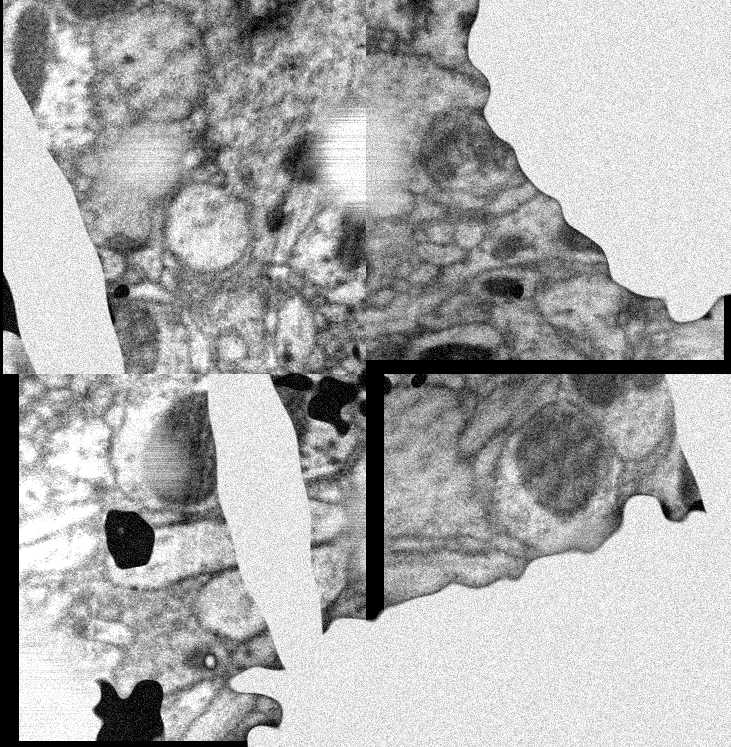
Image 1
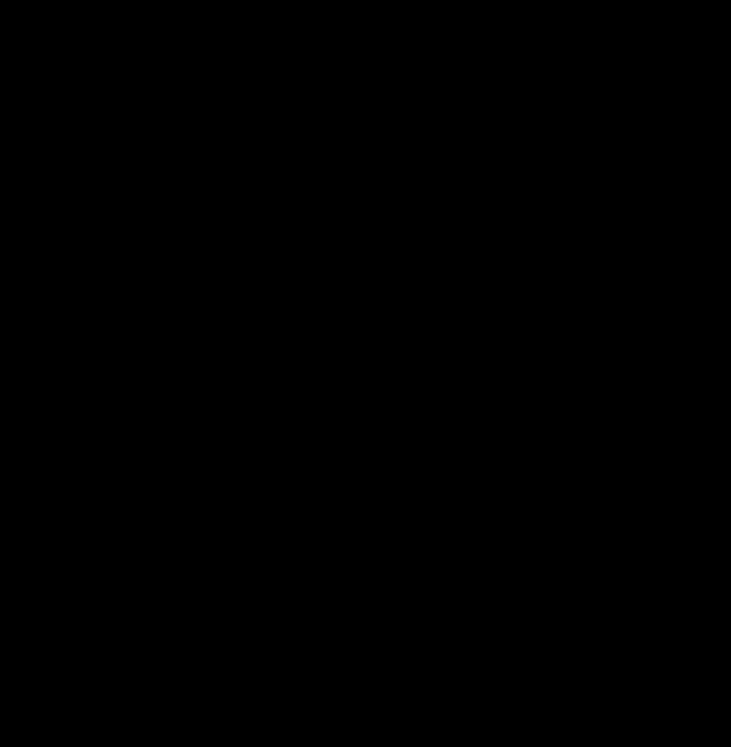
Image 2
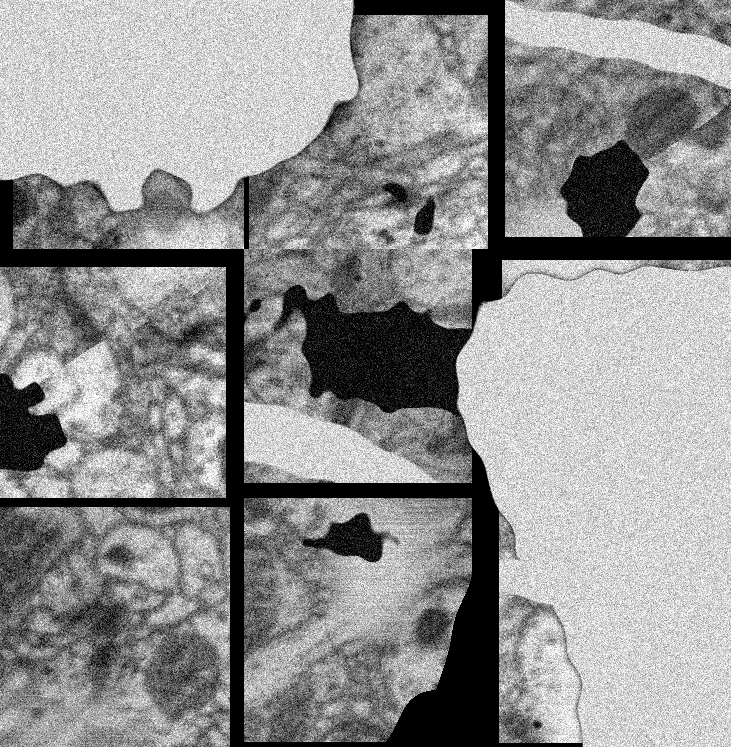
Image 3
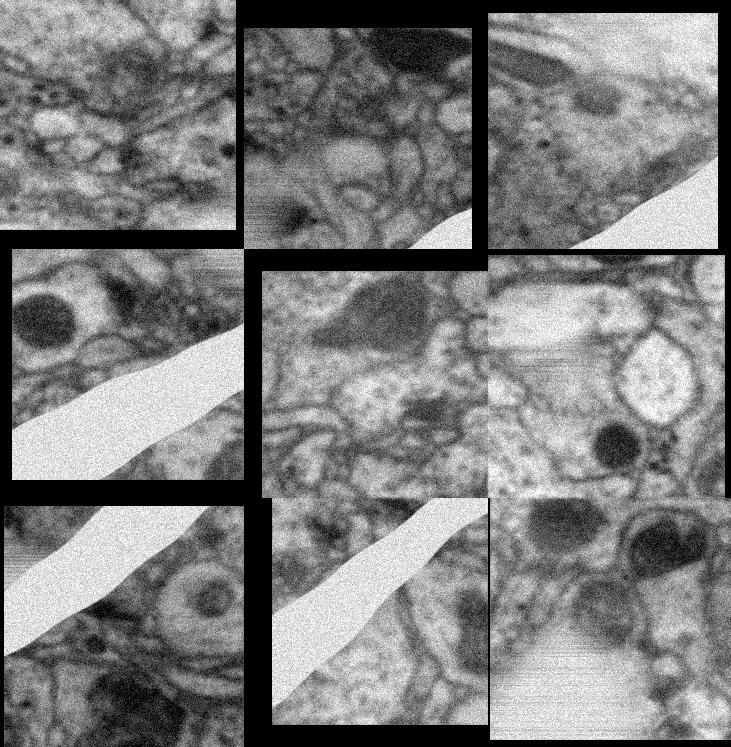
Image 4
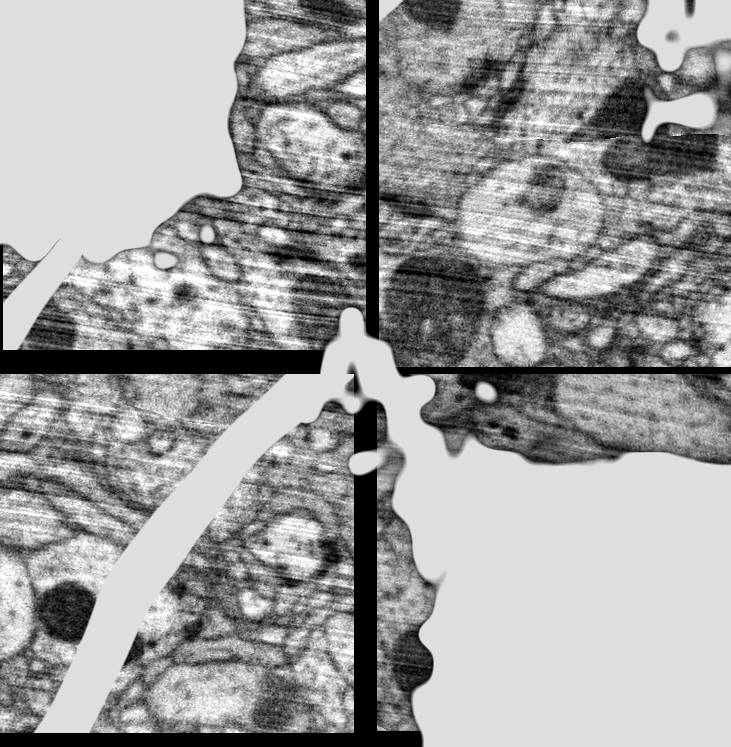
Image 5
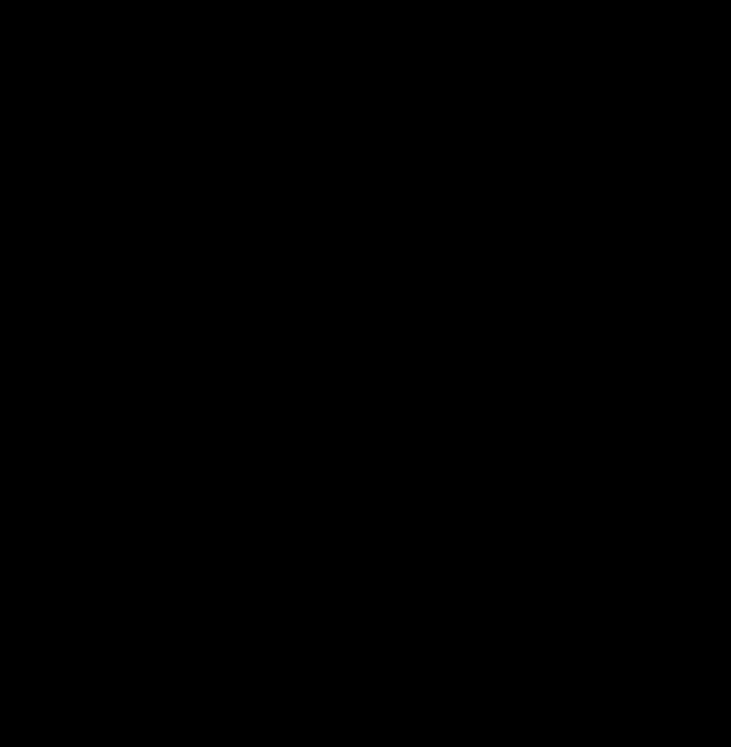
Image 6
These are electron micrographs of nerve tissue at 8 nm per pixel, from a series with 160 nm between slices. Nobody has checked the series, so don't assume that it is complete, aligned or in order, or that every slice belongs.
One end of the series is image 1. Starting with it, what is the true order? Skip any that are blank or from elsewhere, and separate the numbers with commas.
1, 4, 5, 3

